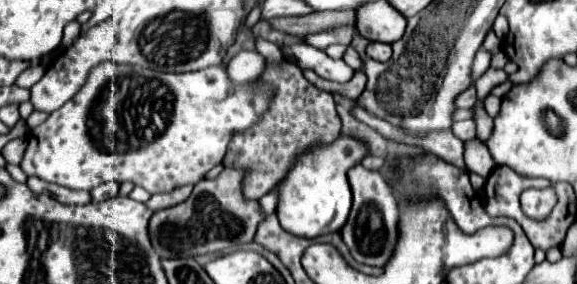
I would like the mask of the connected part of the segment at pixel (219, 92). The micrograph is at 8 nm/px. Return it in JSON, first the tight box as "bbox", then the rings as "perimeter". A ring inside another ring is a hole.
{"bbox":[20,61,272,193],"perimeter":[[[104,61],[104,65],[96,65],[88,79],[86,79],[86,85],[68,101],[64,103],[60,109],[56,109],[54,113],[50,113],[50,117],[40,123],[38,127],[30,129],[28,131],[28,147],[26,147],[26,153],[22,157],[22,163],[20,163],[20,169],[28,175],[28,177],[40,177],[48,183],[56,183],[56,185],[62,185],[62,187],[68,187],[68,189],[82,189],[82,191],[92,191],[96,185],[100,183],[106,183],[106,181],[132,181],[134,185],[140,185],[144,187],[148,193],[168,193],[176,187],[182,187],[182,185],[196,185],[212,167],[216,167],[224,153],[226,153],[226,147],[232,139],[232,131],[236,129],[248,129],[250,125],[254,125],[258,121],[258,117],[266,111],[268,107],[268,99],[270,99],[270,93],[272,89],[268,85],[256,85],[256,83],[246,83],[246,85],[232,85],[230,79],[228,79],[228,73],[222,65],[216,65],[216,67],[208,67],[204,71],[194,71],[194,73],[162,73],[162,71],[152,71],[152,69],[146,69],[146,67],[138,67],[138,65],[118,65],[114,61]]]}

